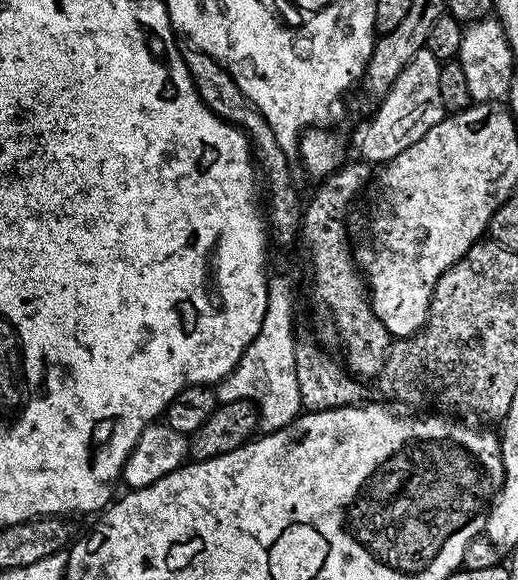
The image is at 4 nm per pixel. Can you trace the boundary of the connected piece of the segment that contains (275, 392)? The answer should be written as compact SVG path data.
M278 274L267 281L268 308L264 312L264 324L256 332L256 340L248 344L244 356L232 368L228 377L217 383L216 393L219 403L232 400L248 400L258 409L258 425L269 432L284 428L293 422L303 409L300 400L300 384L296 380L296 348L294 338L294 294L290 291L290 282L284 275Z

